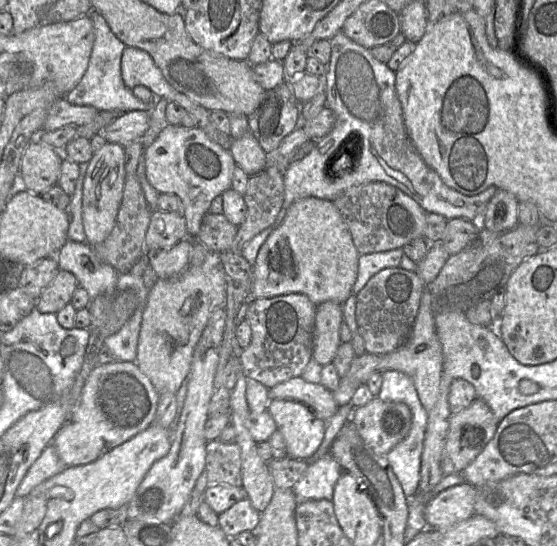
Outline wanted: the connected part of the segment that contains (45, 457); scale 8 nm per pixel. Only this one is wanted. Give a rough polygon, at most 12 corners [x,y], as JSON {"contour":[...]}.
{"contour":[[49,444],[31,465],[16,490],[27,496],[36,486],[66,468]]}

